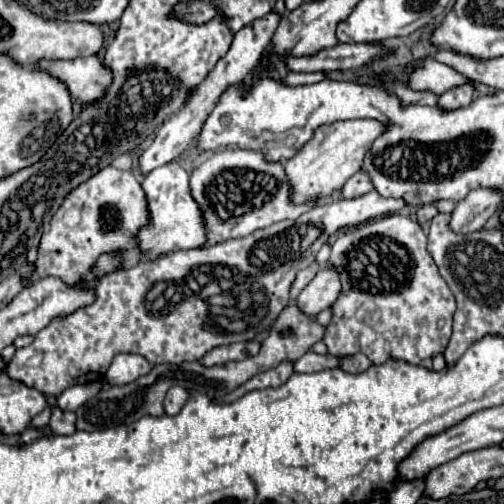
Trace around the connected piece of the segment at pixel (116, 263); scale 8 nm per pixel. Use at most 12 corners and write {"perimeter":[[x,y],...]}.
{"perimeter":[[123,251],[103,253],[91,267],[95,279],[119,271]]}

